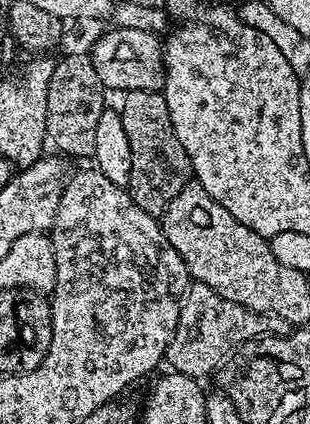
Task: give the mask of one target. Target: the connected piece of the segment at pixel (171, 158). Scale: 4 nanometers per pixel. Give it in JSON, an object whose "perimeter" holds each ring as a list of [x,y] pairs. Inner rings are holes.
{"perimeter":[[[126,91],[120,96],[121,120],[127,133],[127,142],[131,145],[131,177],[127,188],[133,203],[143,209],[143,213],[154,217],[165,214],[167,205],[175,201],[179,189],[194,178],[193,166],[187,157],[187,149],[183,149],[179,137],[175,137],[175,125],[171,125],[171,113],[167,113],[167,101],[161,91]]]}

